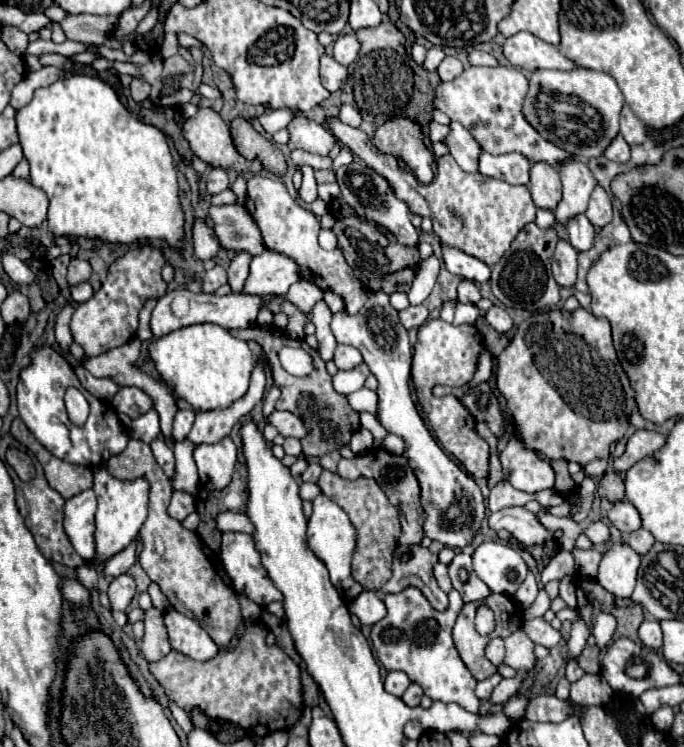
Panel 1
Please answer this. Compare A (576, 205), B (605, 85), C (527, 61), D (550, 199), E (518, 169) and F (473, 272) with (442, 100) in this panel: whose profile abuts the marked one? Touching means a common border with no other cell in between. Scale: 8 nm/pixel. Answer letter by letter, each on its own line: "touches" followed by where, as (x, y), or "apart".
A: touches (563, 162)
B: touches (534, 127)
C: touches (519, 69)
D: touches (545, 163)
E: touches (509, 152)
F: apart

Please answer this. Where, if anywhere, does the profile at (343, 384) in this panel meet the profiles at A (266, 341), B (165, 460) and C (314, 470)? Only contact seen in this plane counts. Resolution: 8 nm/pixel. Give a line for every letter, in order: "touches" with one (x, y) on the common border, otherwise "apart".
A: touches (335, 389)
B: apart
C: apart

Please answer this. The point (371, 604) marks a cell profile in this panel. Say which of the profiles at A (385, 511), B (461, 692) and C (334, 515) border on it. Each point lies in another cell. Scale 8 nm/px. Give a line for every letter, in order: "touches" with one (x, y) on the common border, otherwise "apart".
A: touches (371, 590)
B: touches (386, 611)
C: touches (356, 597)

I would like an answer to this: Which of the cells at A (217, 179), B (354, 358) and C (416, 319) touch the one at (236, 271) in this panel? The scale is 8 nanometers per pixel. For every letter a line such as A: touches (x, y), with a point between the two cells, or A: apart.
A: apart
B: apart
C: apart

